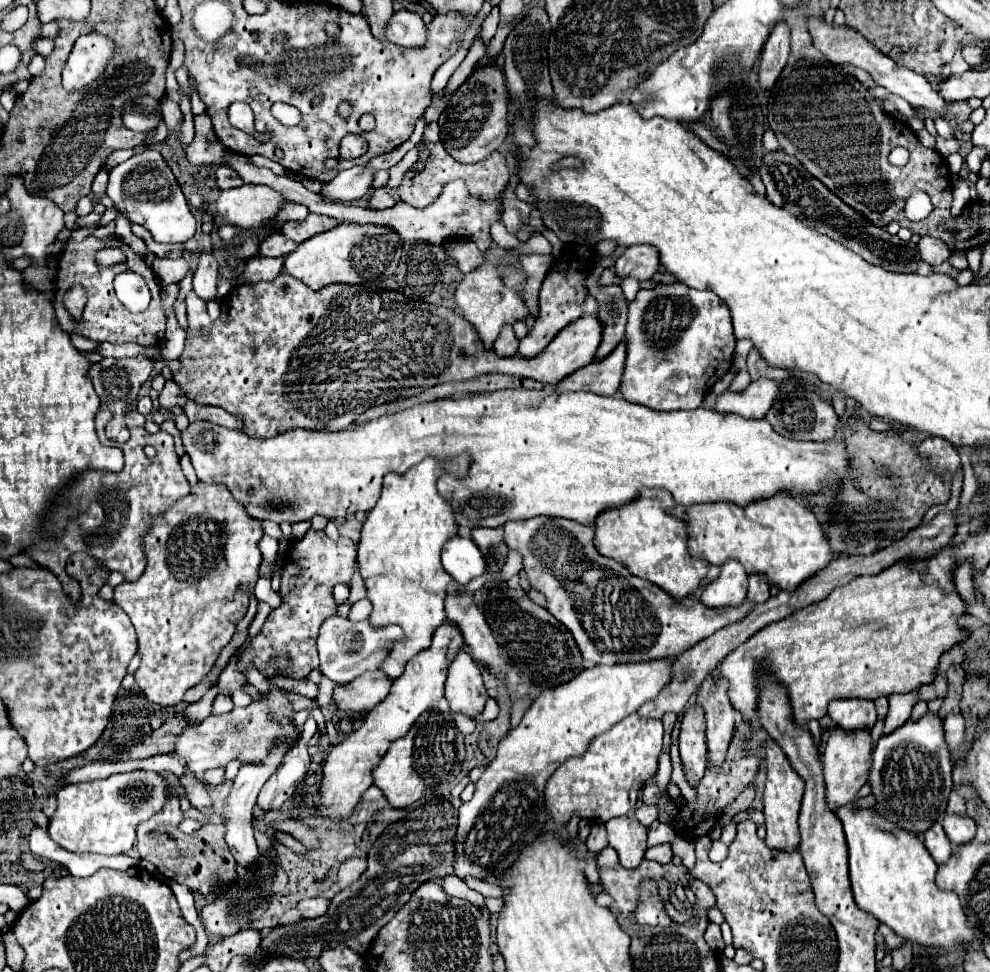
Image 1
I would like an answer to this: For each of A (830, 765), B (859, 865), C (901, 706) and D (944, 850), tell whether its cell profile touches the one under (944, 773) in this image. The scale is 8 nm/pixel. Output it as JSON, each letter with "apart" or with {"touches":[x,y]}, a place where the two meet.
{"A":{"touches":[869,765]},"B":{"touches":[905,830]},"C":{"touches":[896,729]},"D":{"touches":[929,828]}}

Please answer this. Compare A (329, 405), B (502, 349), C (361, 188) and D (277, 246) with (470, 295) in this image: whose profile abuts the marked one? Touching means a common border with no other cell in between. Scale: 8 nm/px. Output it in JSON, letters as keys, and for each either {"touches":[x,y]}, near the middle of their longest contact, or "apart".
{"A":{"touches":[473,329]},"B":{"touches":[499,334]},"C":"apart","D":"apart"}

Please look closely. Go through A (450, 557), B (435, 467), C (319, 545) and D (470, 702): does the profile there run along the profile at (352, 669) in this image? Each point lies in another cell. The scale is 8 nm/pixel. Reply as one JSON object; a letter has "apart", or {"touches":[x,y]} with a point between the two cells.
{"A":"apart","B":{"touches":[393,642]},"C":{"touches":[317,636]},"D":"apart"}

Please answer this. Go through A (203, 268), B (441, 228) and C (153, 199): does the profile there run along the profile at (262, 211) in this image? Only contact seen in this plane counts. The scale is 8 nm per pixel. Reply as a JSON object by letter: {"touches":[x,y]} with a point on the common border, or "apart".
{"A":"apart","B":{"touches":[266,185]},"C":"apart"}

